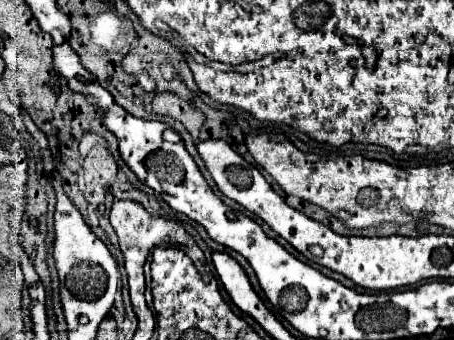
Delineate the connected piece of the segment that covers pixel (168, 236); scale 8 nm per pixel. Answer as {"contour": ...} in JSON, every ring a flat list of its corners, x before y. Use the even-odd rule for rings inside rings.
{"contour":[[113,200,113,206,109,210,109,222,113,230,119,236,119,248,125,256,125,269,128,275,129,290,137,290,133,295,142,297,145,294,145,276,143,266,149,256,149,252,157,246,183,246,183,244,195,244,195,240,187,234,183,226,179,226,173,220,161,218,161,216,151,216,139,202,135,200],[113,216,117,216,117,222,113,222]]}

